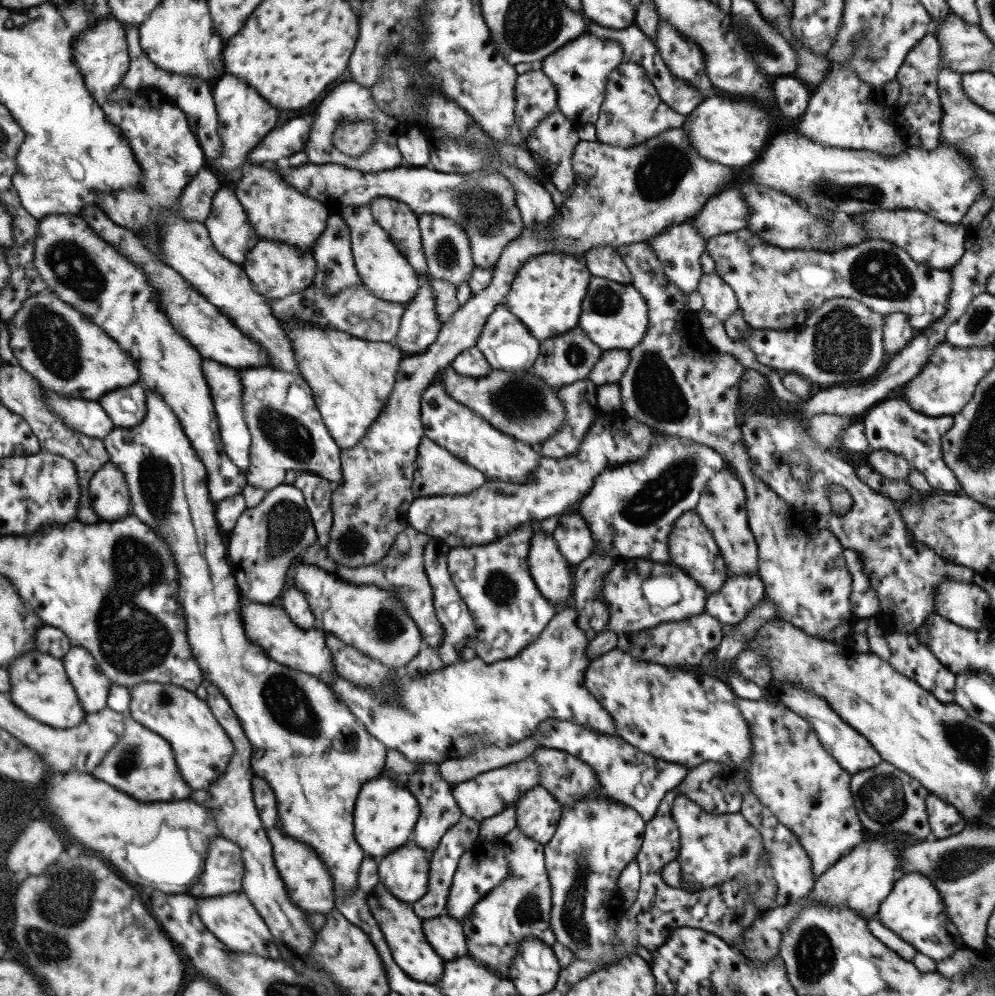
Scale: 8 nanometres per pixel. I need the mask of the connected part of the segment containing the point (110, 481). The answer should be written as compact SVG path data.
M108 461L89 479L88 492L94 513L108 523L129 514L130 499L122 472Z

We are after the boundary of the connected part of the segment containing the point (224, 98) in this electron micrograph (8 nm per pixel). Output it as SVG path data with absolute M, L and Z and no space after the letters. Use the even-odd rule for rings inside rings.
M235 76L219 78L217 84L211 88L211 94L218 118L217 134L221 153L217 159L207 161L206 167L215 174L226 174L227 170L242 168L247 164L247 154L255 149L255 145L271 128L275 128L277 112L253 88L243 84L243 80L235 80Z

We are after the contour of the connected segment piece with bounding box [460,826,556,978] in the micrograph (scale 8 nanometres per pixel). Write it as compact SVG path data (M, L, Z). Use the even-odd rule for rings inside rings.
M519 827L512 828L511 831L497 839L500 849L507 860L509 868L509 877L505 879L500 886L493 887L487 895L479 899L471 911L465 914L465 918L460 921L463 934L466 940L466 956L474 957L475 960L482 961L491 969L495 975L503 975L507 978L507 967L512 963L513 957L518 950L517 944L524 938L535 938L543 943L552 945L555 935L551 932L548 918L551 910L550 884L544 866L543 845L531 840L523 835Z

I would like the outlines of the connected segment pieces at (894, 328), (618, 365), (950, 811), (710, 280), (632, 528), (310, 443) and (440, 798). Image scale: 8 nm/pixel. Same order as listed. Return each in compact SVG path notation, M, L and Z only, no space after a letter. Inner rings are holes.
M899 312L885 314L882 326L882 347L886 362L895 356L912 339L913 324L907 315Z
M611 349L599 356L587 379L597 388L616 384L629 364L629 352L623 349Z
M928 793L924 798L930 826L930 838L946 839L962 832L965 820L950 804L943 802L938 796Z
M702 273L696 288L702 296L704 310L719 322L727 320L738 308L734 292L716 275Z
M653 432L653 435L656 440L648 444L648 451L642 458L624 462L615 468L604 468L593 479L591 489L579 502L577 515L586 522L594 547L596 544L600 548L602 556L621 556L627 559L642 557L654 563L670 563L667 541L673 523L684 512L694 510L707 480L723 468L723 457L703 444L660 432Z
M272 367L237 369L241 379L242 416L250 435L246 484L266 492L283 483L286 470L314 473L339 486L340 451L325 426L307 384L300 376Z
M417 762L416 765L418 770L405 774L408 776L407 790L415 797L419 807L419 816L415 821L410 842L423 849L425 853L432 854L437 849L440 838L450 829L451 825L459 820L462 813L451 794L455 784L449 784L442 779L438 768L436 768L436 763Z

